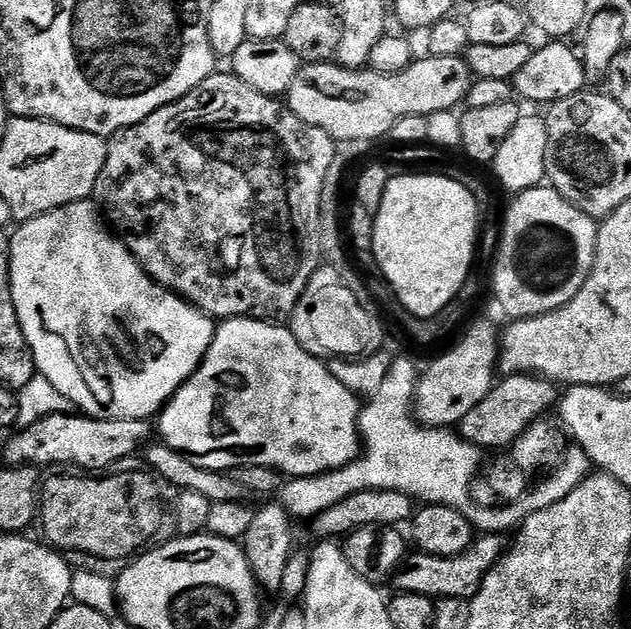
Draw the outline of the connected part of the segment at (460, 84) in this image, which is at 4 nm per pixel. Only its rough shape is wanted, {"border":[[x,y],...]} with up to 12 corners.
{"border":[[428,55],[383,75],[298,68],[289,109],[334,141],[456,110],[474,76]]}

